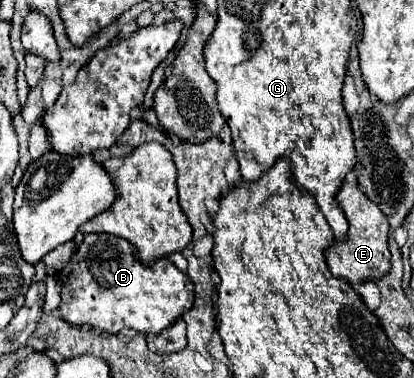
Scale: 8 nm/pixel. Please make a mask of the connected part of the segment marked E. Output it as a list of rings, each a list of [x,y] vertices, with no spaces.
[[[344,183],[336,195],[336,201],[340,203],[350,229],[348,239],[344,243],[334,243],[326,251],[326,261],[330,267],[330,273],[334,277],[346,279],[352,287],[364,281],[378,281],[384,275],[390,273],[390,245],[388,245],[388,219],[382,215],[376,203],[366,199],[358,185]]]

